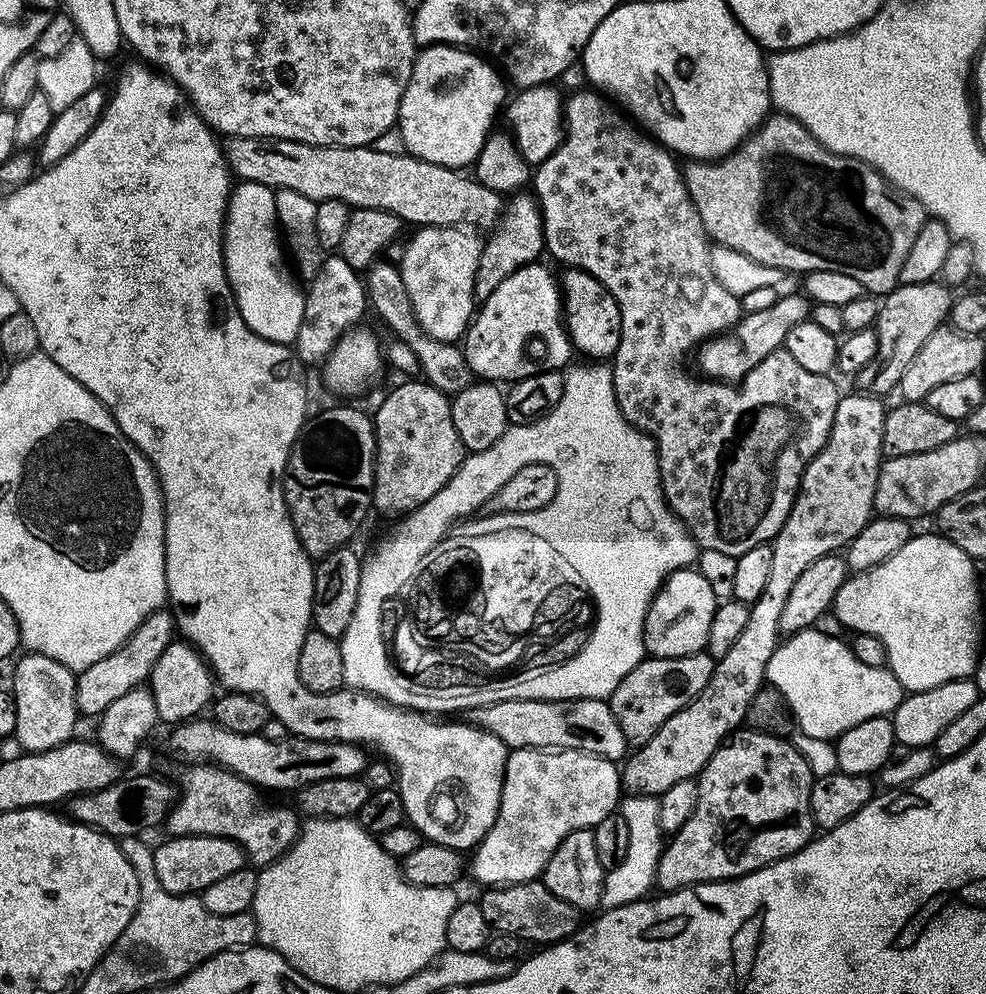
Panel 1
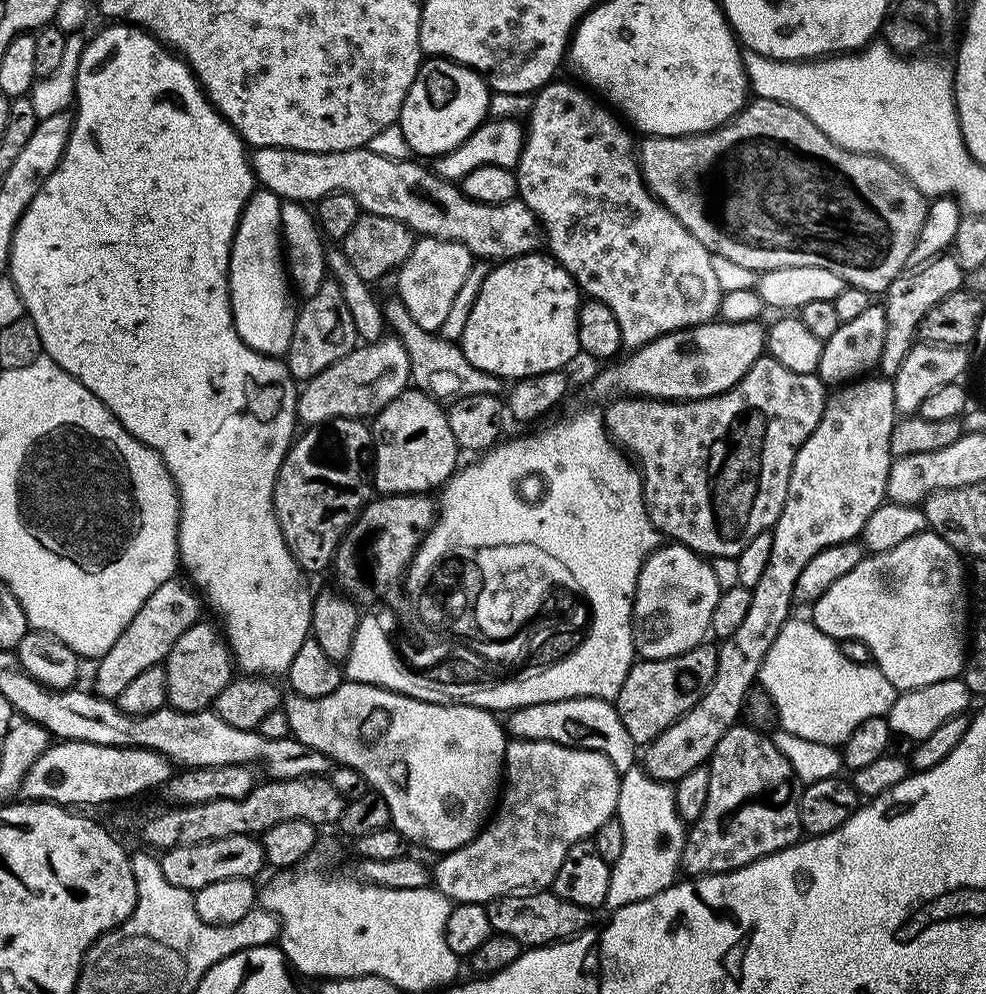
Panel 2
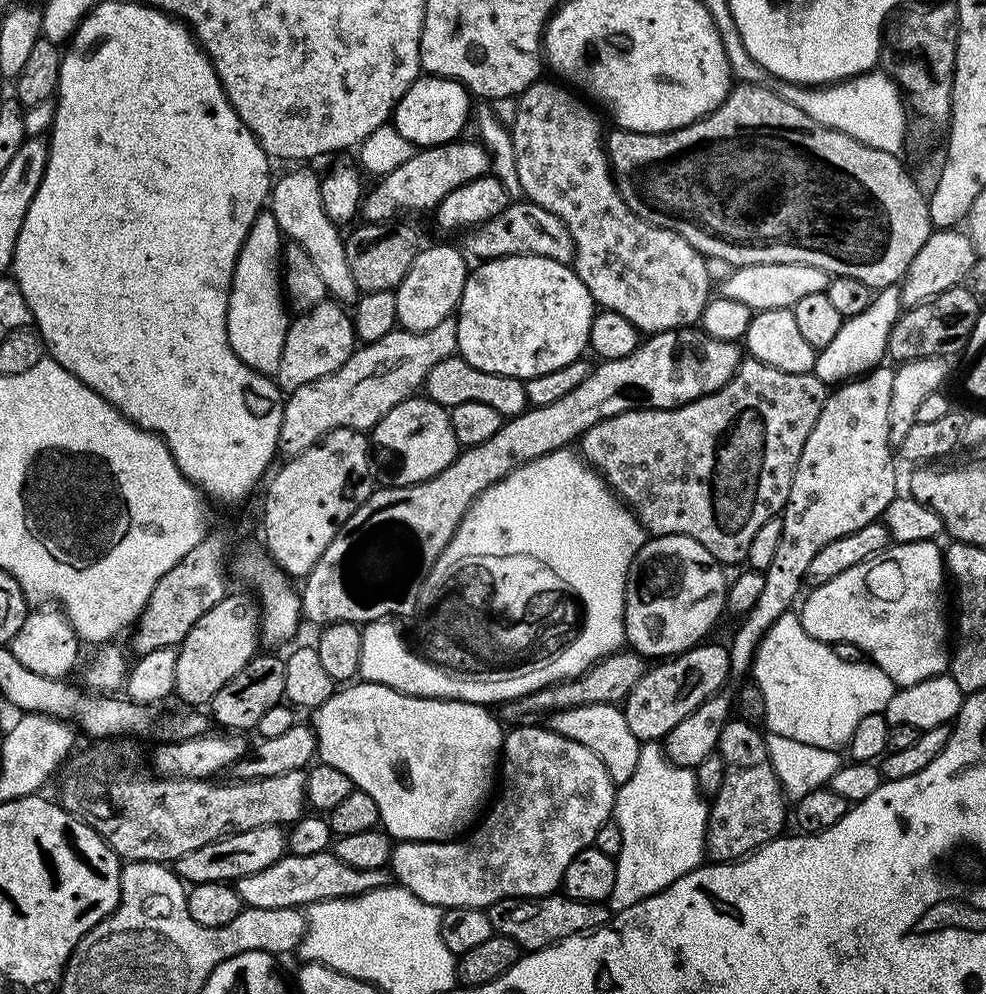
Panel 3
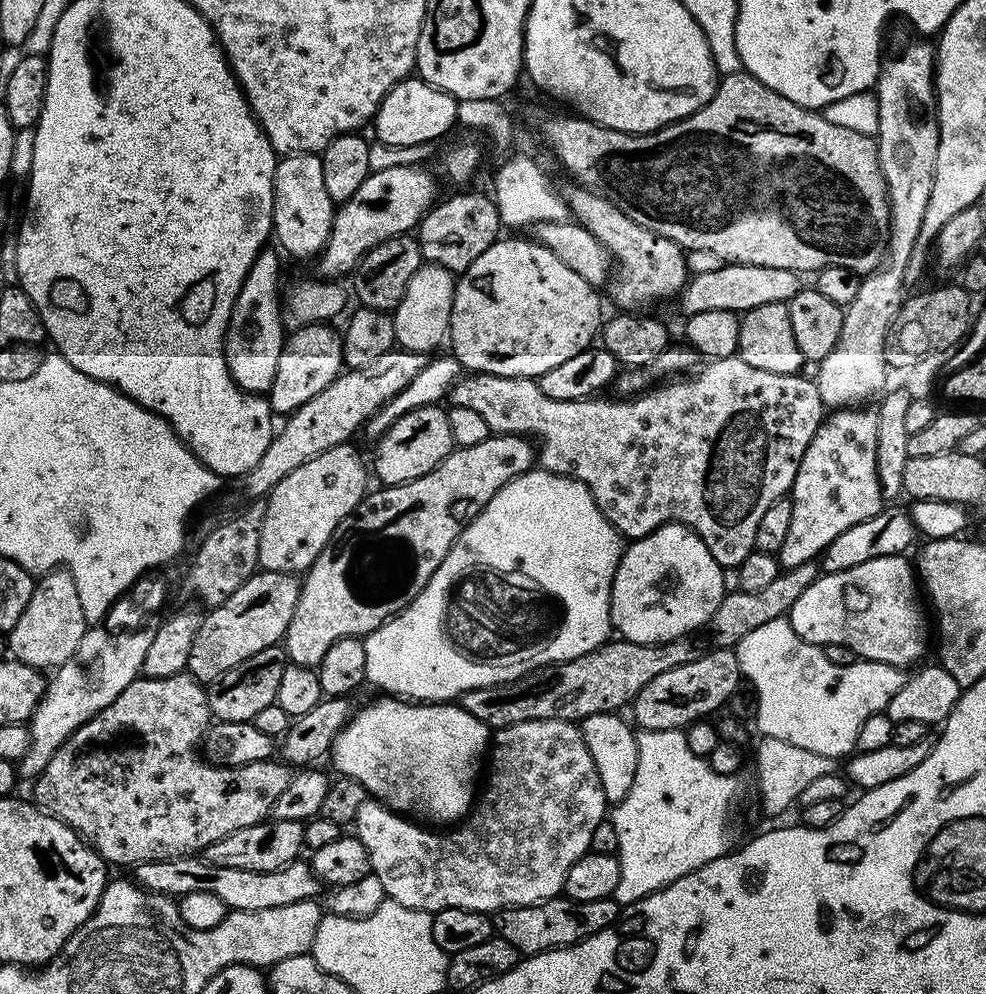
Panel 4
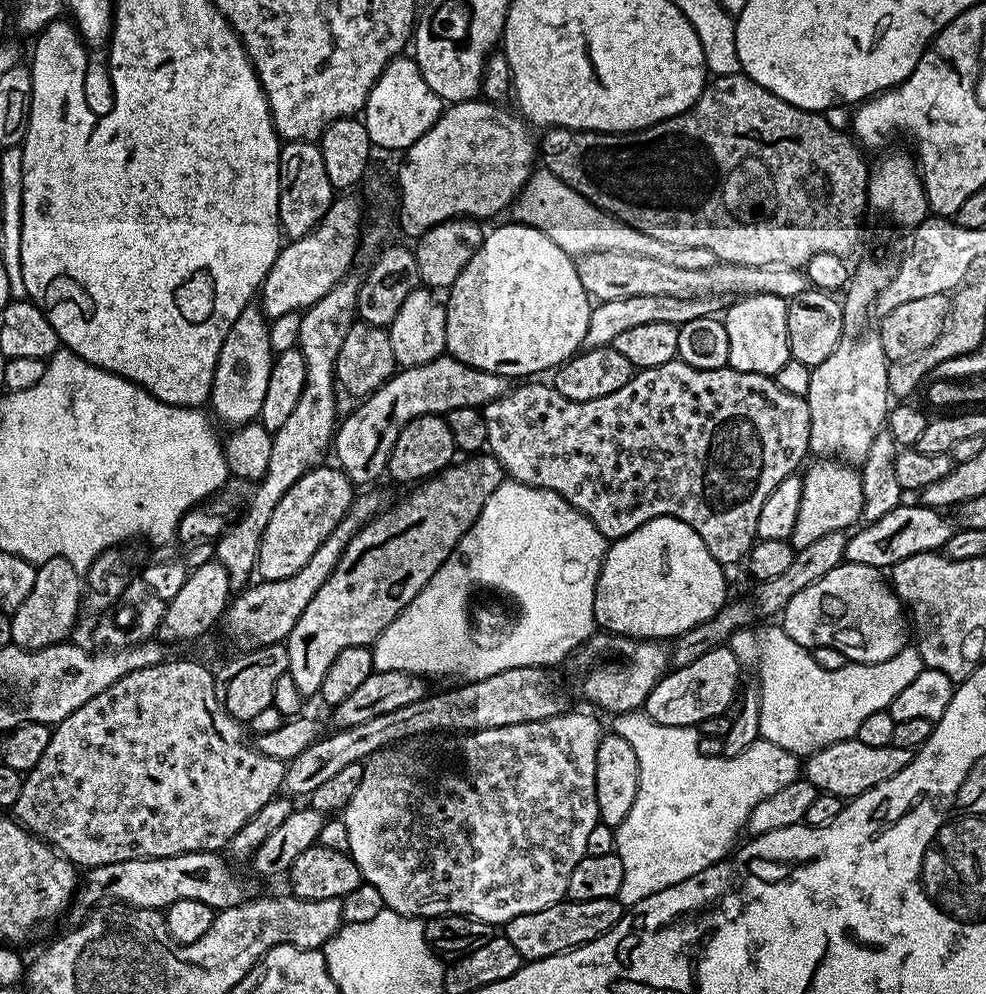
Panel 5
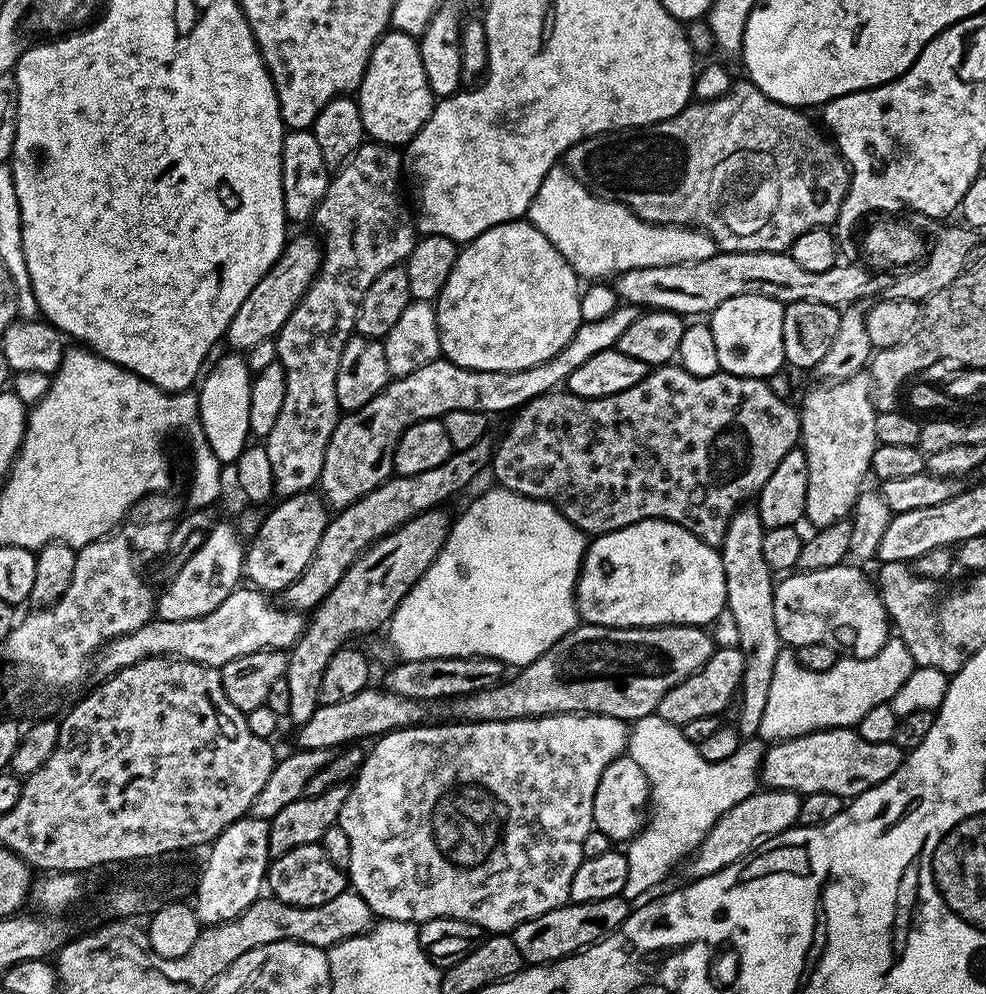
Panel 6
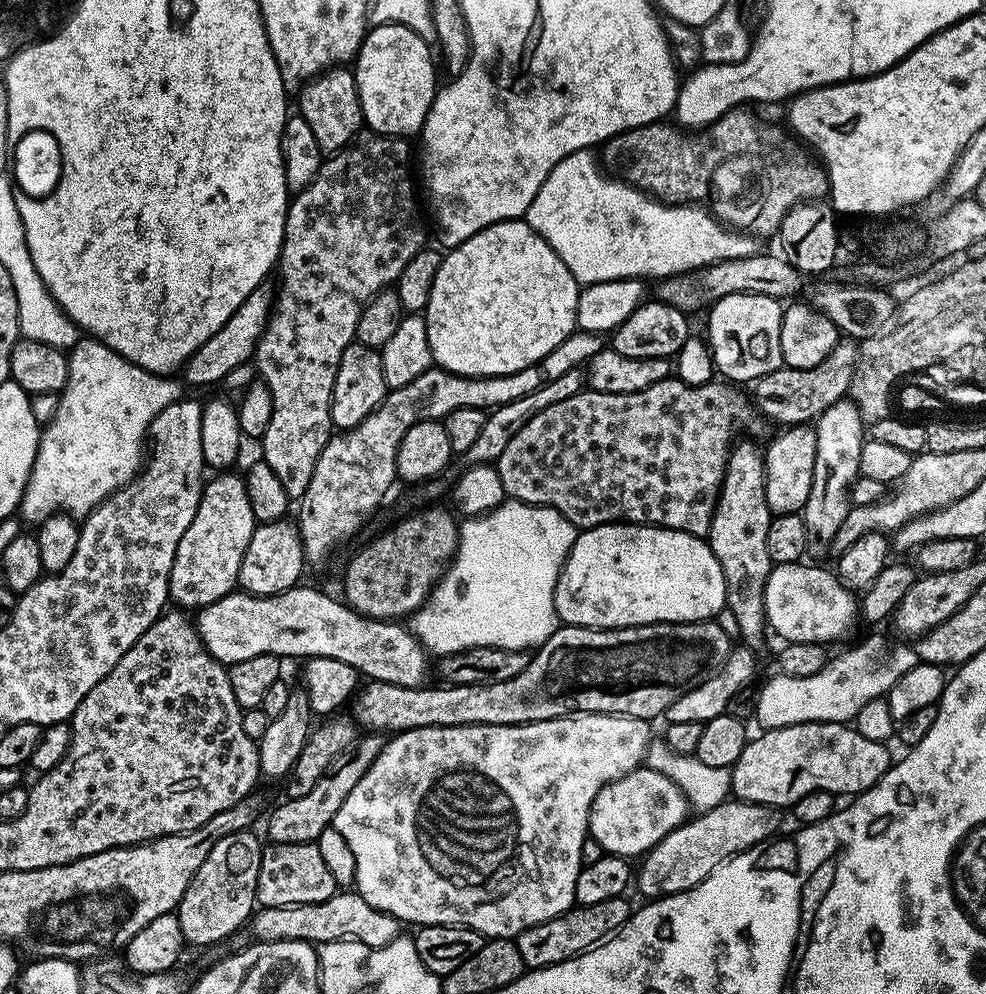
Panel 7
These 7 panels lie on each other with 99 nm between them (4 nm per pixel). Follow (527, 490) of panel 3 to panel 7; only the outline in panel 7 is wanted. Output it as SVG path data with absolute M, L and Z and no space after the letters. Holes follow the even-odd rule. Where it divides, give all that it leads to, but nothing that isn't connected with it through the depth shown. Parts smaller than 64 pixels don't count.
M505 499L490 512L483 515L473 516L465 519L460 524L460 545L456 548L456 554L452 558L440 583L432 589L431 596L416 612L410 617L410 627L413 634L420 639L423 648L437 657L449 656L455 652L461 652L467 648L477 648L478 646L494 646L495 648L505 648L506 650L535 650L548 641L554 635L558 627L558 617L554 606L554 594L556 593L556 583L560 577L560 571L564 565L564 559L570 554L578 535L578 530L571 524L565 516L553 508L543 508L541 504L523 504L521 500Z

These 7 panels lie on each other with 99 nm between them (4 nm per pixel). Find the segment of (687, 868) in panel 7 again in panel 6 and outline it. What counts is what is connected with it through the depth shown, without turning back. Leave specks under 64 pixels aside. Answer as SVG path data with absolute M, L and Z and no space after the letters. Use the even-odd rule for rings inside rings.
M764 788L742 798L738 806L730 806L730 810L726 810L726 814L722 814L722 818L714 822L706 838L702 838L702 842L692 851L692 855L687 857L689 877L692 880L701 880L704 876L714 874L738 862L738 858L747 856L753 848L763 844L772 836L782 834L787 828L797 827L801 799L799 792Z

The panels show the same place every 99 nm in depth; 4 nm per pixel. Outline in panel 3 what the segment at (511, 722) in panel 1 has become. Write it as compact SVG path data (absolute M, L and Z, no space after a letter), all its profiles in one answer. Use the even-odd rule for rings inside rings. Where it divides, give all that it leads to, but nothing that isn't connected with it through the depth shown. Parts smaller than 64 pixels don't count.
M617 705L574 706L552 713L547 717L546 724L553 732L562 734L574 742L582 742L582 746L594 750L594 754L598 754L598 758L602 758L613 784L617 786L625 784L630 778L630 774L634 774L634 770L638 770L638 754L642 741L634 738L634 733L630 731L623 711Z

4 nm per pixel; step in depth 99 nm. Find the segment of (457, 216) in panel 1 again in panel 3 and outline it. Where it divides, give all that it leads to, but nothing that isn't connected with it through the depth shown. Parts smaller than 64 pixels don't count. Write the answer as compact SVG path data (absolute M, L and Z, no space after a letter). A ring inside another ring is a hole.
M527 198L510 202L502 214L490 218L485 224L473 228L462 243L462 248L469 257L477 256L477 261L497 260L503 256L541 256L550 258L559 264L573 263L576 247L570 238L570 230L558 218L558 214L550 214L550 210L542 210L542 206L533 204Z

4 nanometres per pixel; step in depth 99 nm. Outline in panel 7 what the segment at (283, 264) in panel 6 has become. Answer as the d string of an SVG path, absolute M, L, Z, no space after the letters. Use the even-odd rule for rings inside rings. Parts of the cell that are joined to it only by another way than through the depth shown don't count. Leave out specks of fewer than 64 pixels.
M261 286L254 289L246 298L246 302L242 302L242 306L238 306L238 310L230 314L228 321L213 336L206 338L206 342L202 342L202 346L198 346L198 350L194 350L192 357L184 363L183 383L193 384L196 388L202 387L203 384L216 386L221 383L226 374L229 374L230 370L249 363L253 359L256 344L268 325L268 318L273 307L274 292L271 287L268 289L268 286Z

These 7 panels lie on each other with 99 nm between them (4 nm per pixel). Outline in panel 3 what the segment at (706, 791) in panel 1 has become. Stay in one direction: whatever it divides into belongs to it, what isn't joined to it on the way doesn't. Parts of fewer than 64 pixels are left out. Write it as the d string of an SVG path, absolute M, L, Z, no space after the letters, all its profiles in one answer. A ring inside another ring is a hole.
M732 718L724 725L720 735L718 755L724 759L728 773L722 782L722 790L711 797L704 839L707 855L713 861L743 860L763 844L769 844L781 835L785 831L784 823L787 820L789 823L790 808L786 803L784 788L774 774L774 766L768 759L760 730L747 720Z

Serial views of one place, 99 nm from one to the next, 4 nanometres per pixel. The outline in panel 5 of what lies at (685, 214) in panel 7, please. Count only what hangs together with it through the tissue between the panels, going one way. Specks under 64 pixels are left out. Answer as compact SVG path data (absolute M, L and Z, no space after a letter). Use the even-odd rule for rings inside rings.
M547 170L533 171L517 194L510 212L516 215L513 217L519 223L542 230L542 234L546 234L550 242L554 242L562 251L576 258L586 255L587 252L622 250L626 254L658 256L662 260L672 260L674 256L675 263L686 266L686 270L700 270L717 263L716 255L710 250L678 248L673 252L667 244L634 230L629 224L623 224L621 220L615 220L601 208L594 207L586 198L582 198L582 194L566 186L566 182L562 182L553 172Z

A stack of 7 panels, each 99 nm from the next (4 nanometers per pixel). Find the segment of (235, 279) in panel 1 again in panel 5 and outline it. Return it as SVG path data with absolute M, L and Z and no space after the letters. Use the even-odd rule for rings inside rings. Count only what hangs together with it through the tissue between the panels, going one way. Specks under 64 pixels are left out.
M249 306L238 314L234 326L230 326L230 334L226 334L226 342L222 342L222 350L218 350L218 362L212 379L212 395L210 408L216 411L216 416L228 426L243 426L257 419L262 410L262 401L266 398L266 385L270 382L270 370L274 353L268 337L269 321L259 307Z

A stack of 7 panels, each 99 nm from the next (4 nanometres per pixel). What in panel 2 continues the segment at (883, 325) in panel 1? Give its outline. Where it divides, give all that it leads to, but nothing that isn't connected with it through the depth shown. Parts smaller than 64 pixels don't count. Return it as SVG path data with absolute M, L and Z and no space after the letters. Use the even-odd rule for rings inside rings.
M945 254L934 258L915 270L905 271L889 286L886 299L883 301L886 322L886 338L882 347L882 354L878 365L881 377L891 378L898 374L898 366L902 366L902 358L917 343L922 318L935 304L942 302L950 294L961 291L964 287L965 270L956 260L955 255Z

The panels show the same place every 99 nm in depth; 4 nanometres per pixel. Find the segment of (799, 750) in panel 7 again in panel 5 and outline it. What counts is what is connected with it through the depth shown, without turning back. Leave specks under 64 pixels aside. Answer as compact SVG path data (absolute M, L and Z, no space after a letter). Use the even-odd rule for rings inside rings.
M858 739L834 742L822 750L811 753L803 761L802 772L806 779L815 786L817 793L829 792L841 798L861 796L866 790L894 778L914 755L913 749L899 748L893 744L886 746L866 746Z

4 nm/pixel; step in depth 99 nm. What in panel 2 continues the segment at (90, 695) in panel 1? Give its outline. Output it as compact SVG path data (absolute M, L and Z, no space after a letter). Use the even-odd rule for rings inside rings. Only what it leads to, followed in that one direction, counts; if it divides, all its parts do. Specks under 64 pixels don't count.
M173 578L162 582L162 586L158 586L158 590L154 590L146 602L142 602L142 610L130 618L130 626L118 634L118 642L114 642L114 646L110 646L110 650L95 661L96 673L92 676L91 691L114 702L122 690L126 690L126 685L142 674L142 670L163 665L174 642L178 642L178 638L182 638L182 634L186 634L186 630L201 619L200 604L202 608L201 597L187 579Z

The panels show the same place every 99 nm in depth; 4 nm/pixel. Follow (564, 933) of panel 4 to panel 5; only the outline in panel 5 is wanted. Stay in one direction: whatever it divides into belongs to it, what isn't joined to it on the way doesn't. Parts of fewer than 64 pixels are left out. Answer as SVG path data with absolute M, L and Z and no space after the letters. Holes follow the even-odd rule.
M615 896L589 900L565 899L546 910L534 910L534 914L518 914L518 918L510 918L510 922L503 925L502 935L514 945L514 950L518 950L521 961L541 960L597 940L623 918L625 911L625 905Z

